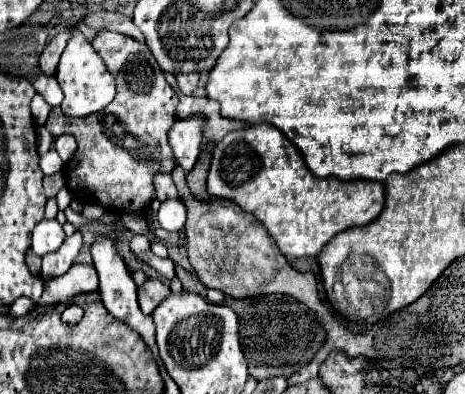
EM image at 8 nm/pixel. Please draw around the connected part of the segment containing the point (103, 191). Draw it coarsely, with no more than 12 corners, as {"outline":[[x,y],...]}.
{"outline":[[100,30],[116,98],[56,114],[72,196],[148,214],[178,96],[146,44]]}

